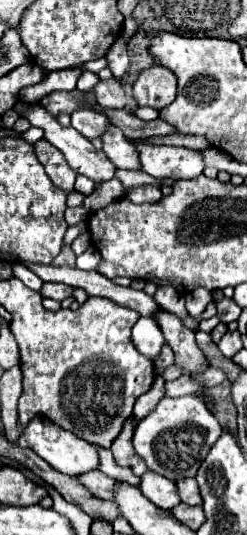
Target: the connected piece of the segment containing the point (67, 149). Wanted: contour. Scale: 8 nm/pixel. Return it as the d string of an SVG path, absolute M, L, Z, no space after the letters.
M34 104L34 108L30 110L30 114L26 114L26 118L30 120L32 126L38 126L44 130L44 138L46 140L52 140L52 144L66 156L66 162L70 164L70 168L78 174L84 174L96 182L106 182L110 178L114 178L114 170L116 166L106 158L104 152L98 152L88 138L84 138L80 132L76 132L72 126L70 128L62 128L40 104Z

